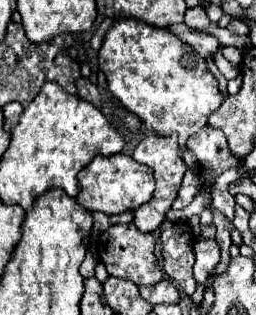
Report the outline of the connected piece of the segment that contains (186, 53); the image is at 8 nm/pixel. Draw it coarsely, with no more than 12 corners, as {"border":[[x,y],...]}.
{"border":[[118,18],[98,66],[148,130],[186,140],[224,100],[168,28]]}

